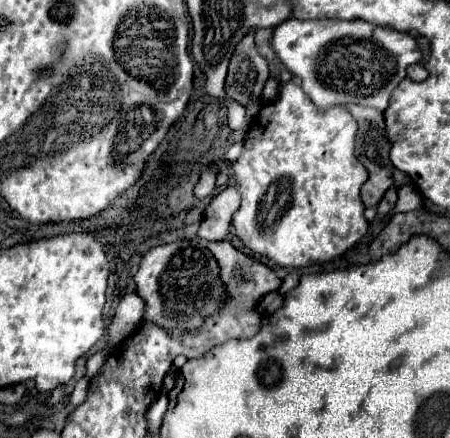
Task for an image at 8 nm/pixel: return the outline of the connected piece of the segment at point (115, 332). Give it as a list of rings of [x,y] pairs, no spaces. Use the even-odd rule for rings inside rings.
[[[127,292],[117,310],[115,316],[107,328],[107,336],[105,336],[105,346],[113,346],[119,340],[123,340],[125,336],[129,336],[129,332],[133,332],[133,328],[141,322],[145,314],[145,302],[137,292]]]

